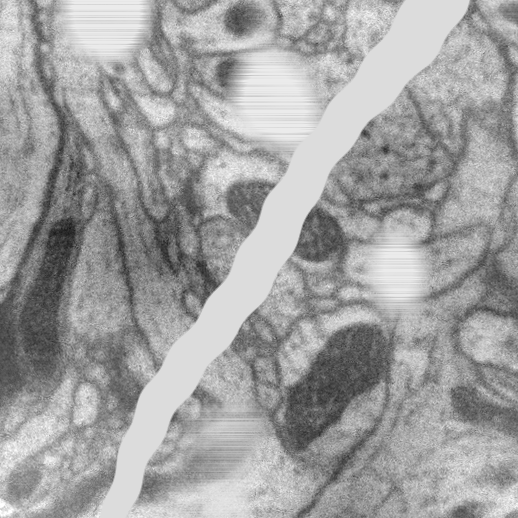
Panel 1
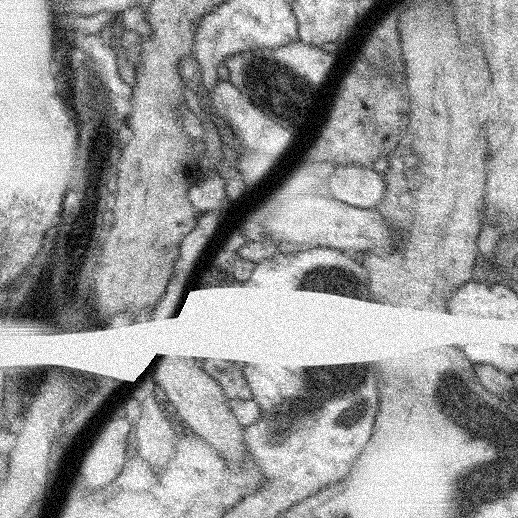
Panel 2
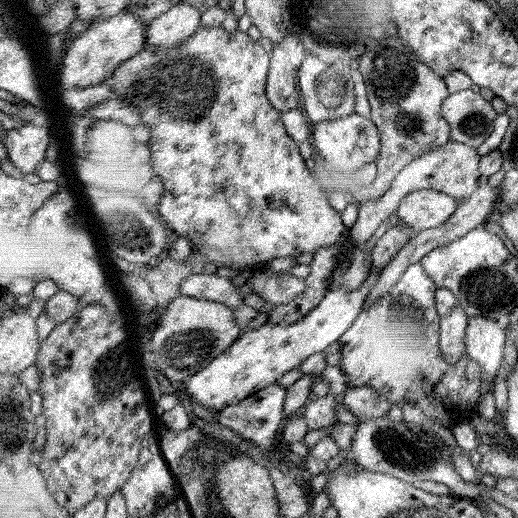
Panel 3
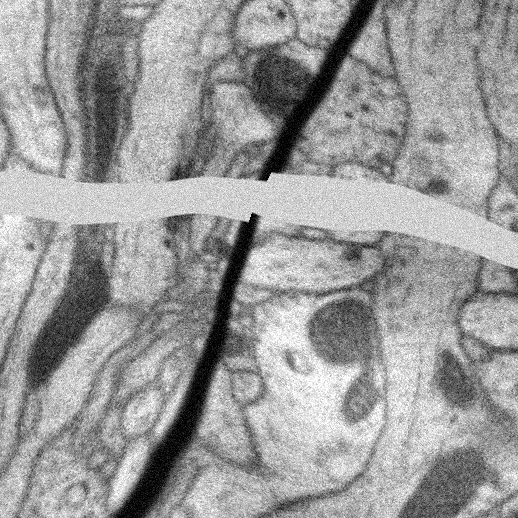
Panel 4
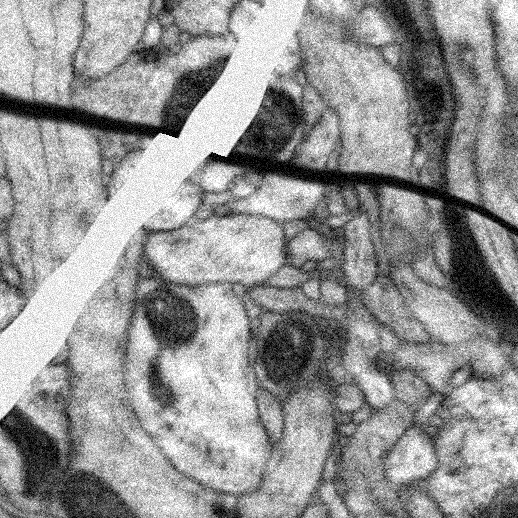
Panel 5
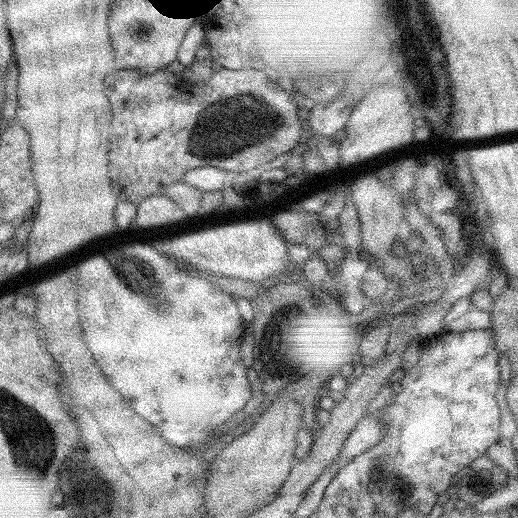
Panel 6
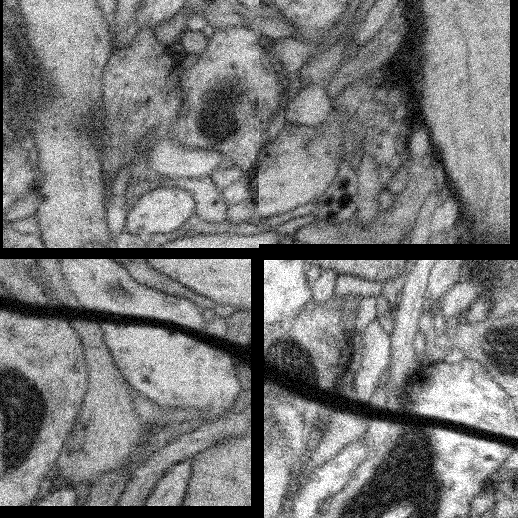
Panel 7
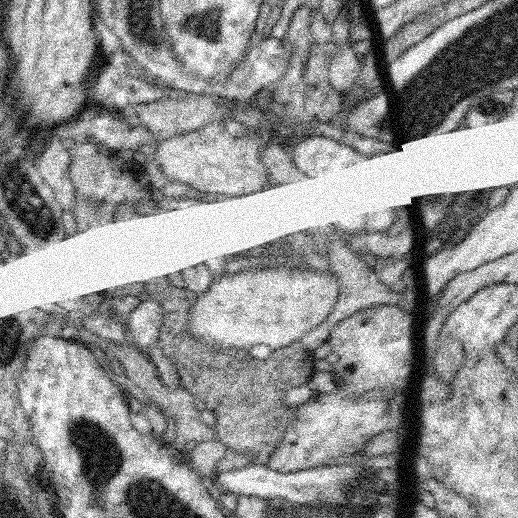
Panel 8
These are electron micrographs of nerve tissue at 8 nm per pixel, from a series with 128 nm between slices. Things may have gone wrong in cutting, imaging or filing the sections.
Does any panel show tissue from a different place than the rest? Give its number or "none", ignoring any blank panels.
3

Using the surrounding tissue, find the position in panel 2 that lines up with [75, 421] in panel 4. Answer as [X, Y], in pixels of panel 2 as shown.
[90, 399]

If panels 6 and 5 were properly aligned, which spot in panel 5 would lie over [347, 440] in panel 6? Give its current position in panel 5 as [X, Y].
[370, 469]

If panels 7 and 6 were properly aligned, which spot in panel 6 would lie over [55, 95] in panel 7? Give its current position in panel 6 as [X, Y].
[54, 104]

